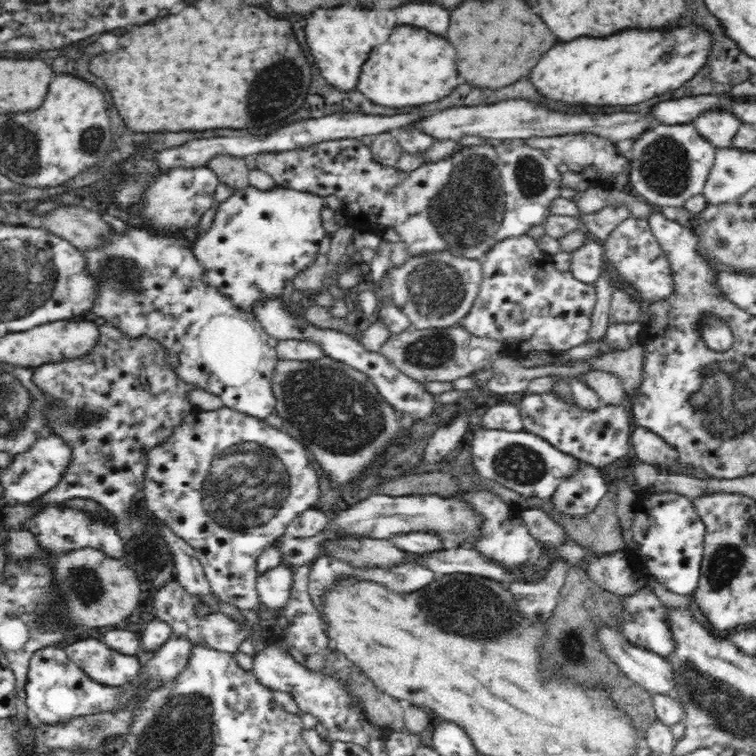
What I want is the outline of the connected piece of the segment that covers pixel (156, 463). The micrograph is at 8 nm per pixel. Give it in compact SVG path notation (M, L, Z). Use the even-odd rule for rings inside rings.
M226 405L211 411L195 409L194 412L187 415L183 423L175 430L170 441L166 442L164 446L156 448L150 454L150 464L148 464L146 484L144 484L150 516L160 521L172 534L182 538L190 546L196 555L196 559L198 559L198 563L202 566L202 570L204 570L210 590L214 591L220 597L220 600L229 602L238 610L244 610L244 612L248 610L248 612L256 612L256 614L262 610L262 603L259 601L255 587L255 581L258 576L256 575L256 558L260 556L259 554L263 550L270 548L278 536L285 534L285 529L294 520L294 517L298 516L298 512L308 510L308 508L314 506L321 491L321 482L318 481L317 474L312 465L309 465L302 445L296 442L296 439L291 434L270 426L265 420L258 420Z

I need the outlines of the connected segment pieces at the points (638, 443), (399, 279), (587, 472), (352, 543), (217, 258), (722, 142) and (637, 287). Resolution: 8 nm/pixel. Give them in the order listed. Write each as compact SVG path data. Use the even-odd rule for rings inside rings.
M633 426L629 434L638 461L648 465L671 463L678 457L677 452L669 448L659 436L641 426Z
M436 252L410 256L400 267L388 272L386 286L381 290L393 298L394 305L402 307L414 327L457 326L474 303L481 281L481 262L456 258L451 254Z
M578 460L571 473L560 479L552 496L553 505L565 514L584 516L600 504L607 488L599 466Z
M342 538L328 542L323 550L337 558L347 558L355 564L383 564L390 566L394 562L402 562L404 555L391 540Z
M252 186L235 189L224 202L216 204L214 220L208 230L189 240L193 260L204 270L199 277L206 286L214 288L220 296L230 301L233 308L250 312L254 316L256 305L280 300L290 282L297 282L300 273L310 268L319 254L320 241L325 238L321 221L324 197L284 187L258 190Z
M726 112L706 114L698 120L694 120L694 126L698 128L698 132L717 149L734 147L734 138L736 138L736 132L741 124L740 120L736 120L734 116L730 116Z
M632 215L626 217L603 246L608 268L622 282L622 286L630 288L630 292L638 296L638 300L652 304L662 303L676 294L676 273L672 269L672 261L666 257L664 247L656 239L646 218Z

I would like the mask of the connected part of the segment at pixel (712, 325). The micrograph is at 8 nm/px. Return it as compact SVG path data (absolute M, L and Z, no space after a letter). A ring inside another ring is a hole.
M712 311L704 313L697 320L697 326L699 326L699 337L707 347L726 350L734 342L730 323Z

